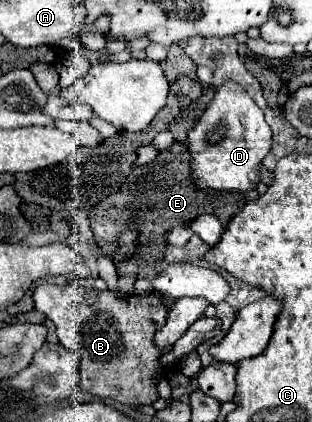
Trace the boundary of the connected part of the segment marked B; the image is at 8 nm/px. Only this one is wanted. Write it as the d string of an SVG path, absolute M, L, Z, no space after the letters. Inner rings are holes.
M76 282L55 286L39 284L33 292L35 308L53 324L59 342L79 352L79 388L99 398L113 398L125 406L153 404L159 394L153 376L161 352L153 346L153 334L165 324L167 308L157 294L117 298L109 290L93 292L99 296L95 306L83 304L84 289Z

